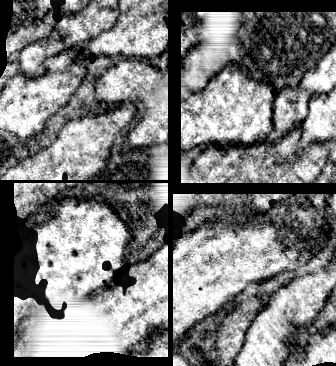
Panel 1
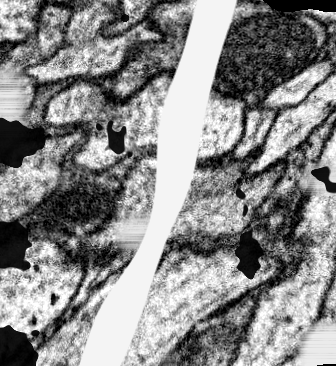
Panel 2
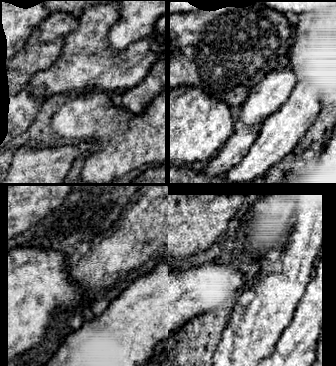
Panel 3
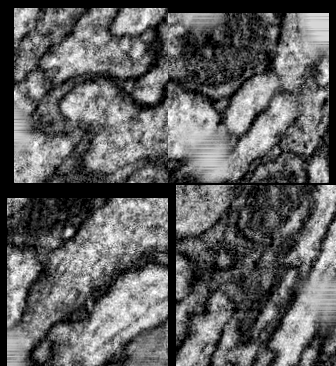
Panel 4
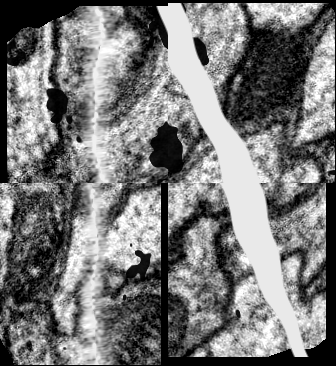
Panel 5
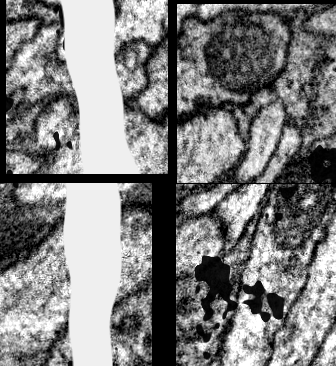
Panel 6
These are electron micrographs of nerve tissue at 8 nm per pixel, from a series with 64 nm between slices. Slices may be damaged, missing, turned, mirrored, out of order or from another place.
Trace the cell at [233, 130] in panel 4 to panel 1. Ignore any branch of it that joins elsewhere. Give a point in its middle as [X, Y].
[321, 80]

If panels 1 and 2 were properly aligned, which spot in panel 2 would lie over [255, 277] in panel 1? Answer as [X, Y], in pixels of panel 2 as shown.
[244, 286]

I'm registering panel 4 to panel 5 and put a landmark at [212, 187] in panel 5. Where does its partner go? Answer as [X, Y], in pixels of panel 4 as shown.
[115, 128]

